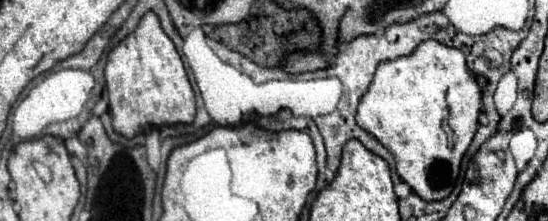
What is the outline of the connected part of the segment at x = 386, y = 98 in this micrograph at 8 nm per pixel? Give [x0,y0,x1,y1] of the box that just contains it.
[356,40,482,202]

